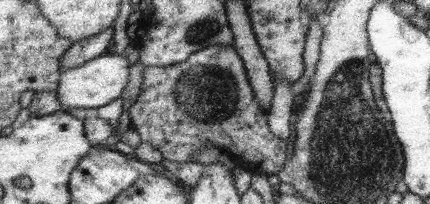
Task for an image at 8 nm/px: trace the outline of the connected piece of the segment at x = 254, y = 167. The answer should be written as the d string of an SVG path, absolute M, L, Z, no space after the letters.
M213 45L197 51L185 62L171 66L145 66L141 91L128 107L131 126L145 142L158 149L163 158L191 161L195 151L215 145L233 155L249 172L278 175L287 163L287 142L273 134L267 112L261 108L249 82L248 69L233 45Z

